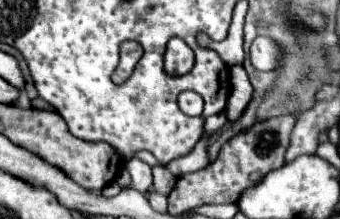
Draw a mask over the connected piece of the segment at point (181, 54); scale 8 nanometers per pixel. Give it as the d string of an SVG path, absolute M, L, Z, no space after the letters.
M178 37L168 41L164 55L164 69L172 75L184 75L194 65L194 51Z

